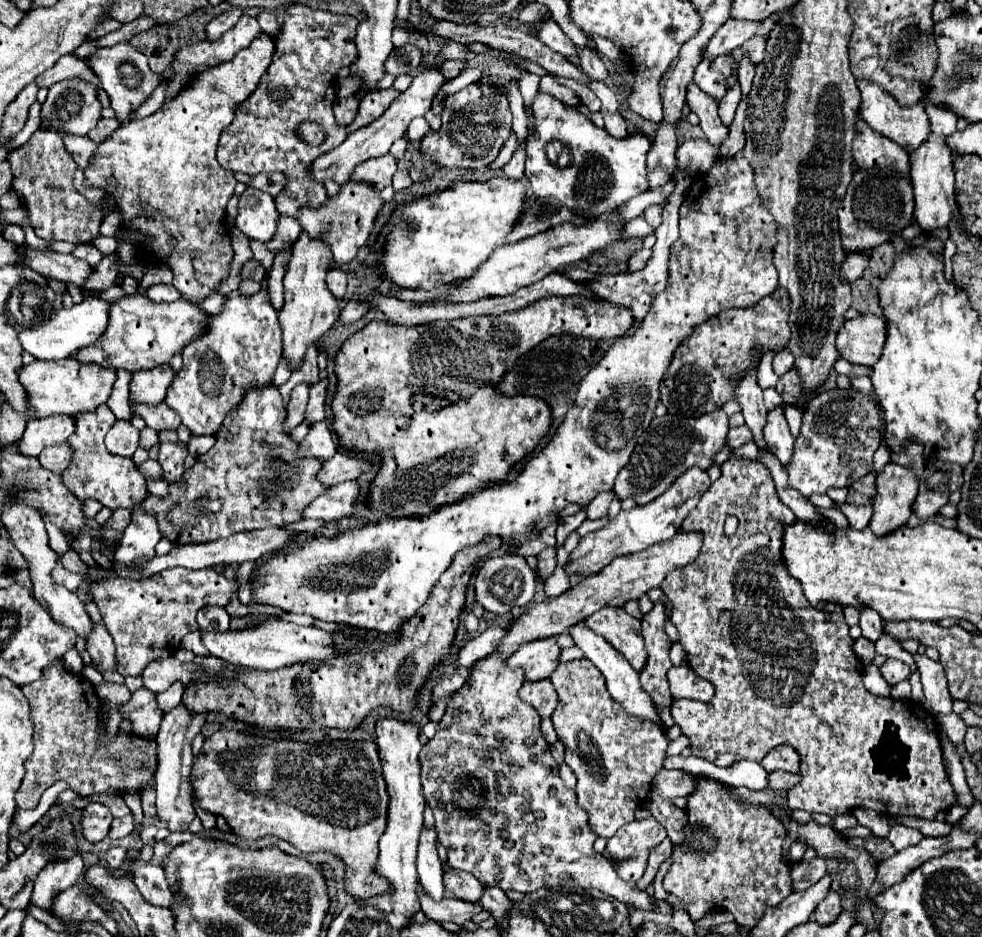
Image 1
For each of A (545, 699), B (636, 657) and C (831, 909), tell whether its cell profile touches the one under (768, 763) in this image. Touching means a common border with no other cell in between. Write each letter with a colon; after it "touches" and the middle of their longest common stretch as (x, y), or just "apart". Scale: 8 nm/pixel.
A: apart
B: apart
C: apart

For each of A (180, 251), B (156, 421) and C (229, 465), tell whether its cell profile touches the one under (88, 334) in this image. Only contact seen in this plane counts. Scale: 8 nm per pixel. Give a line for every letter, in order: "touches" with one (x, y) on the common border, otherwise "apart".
A: apart
B: apart
C: apart

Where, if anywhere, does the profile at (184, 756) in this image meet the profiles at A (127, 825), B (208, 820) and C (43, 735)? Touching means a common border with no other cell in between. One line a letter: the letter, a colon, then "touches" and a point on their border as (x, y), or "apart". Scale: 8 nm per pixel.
A: apart
B: touches (193, 806)
C: touches (157, 760)

